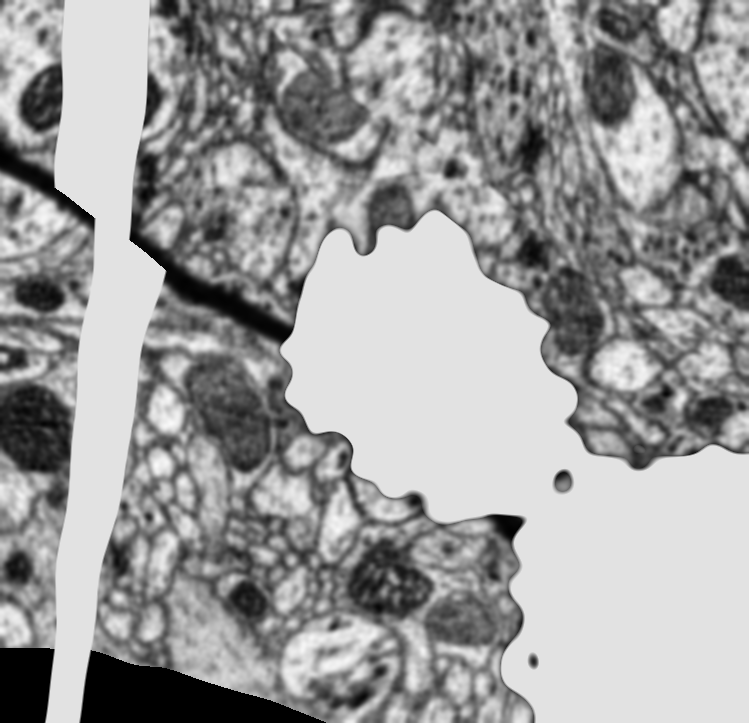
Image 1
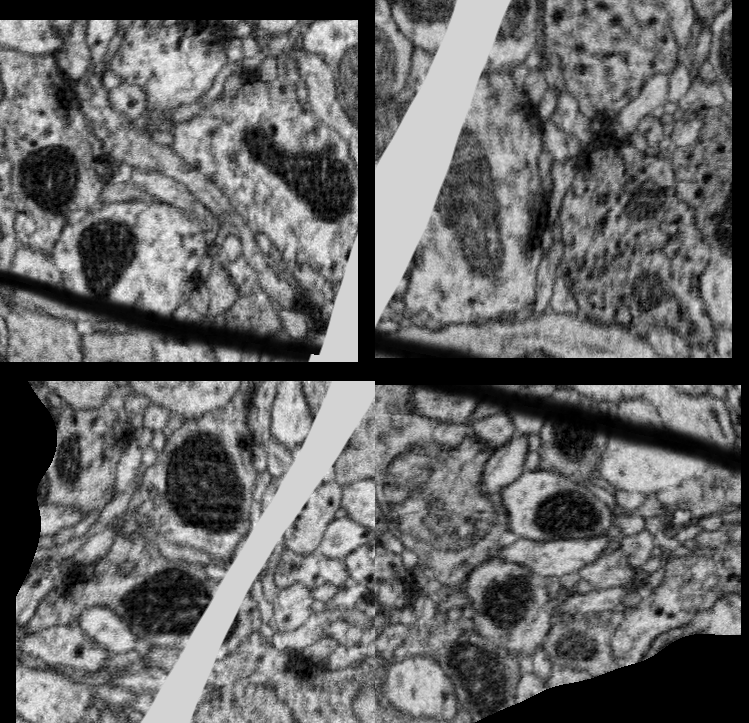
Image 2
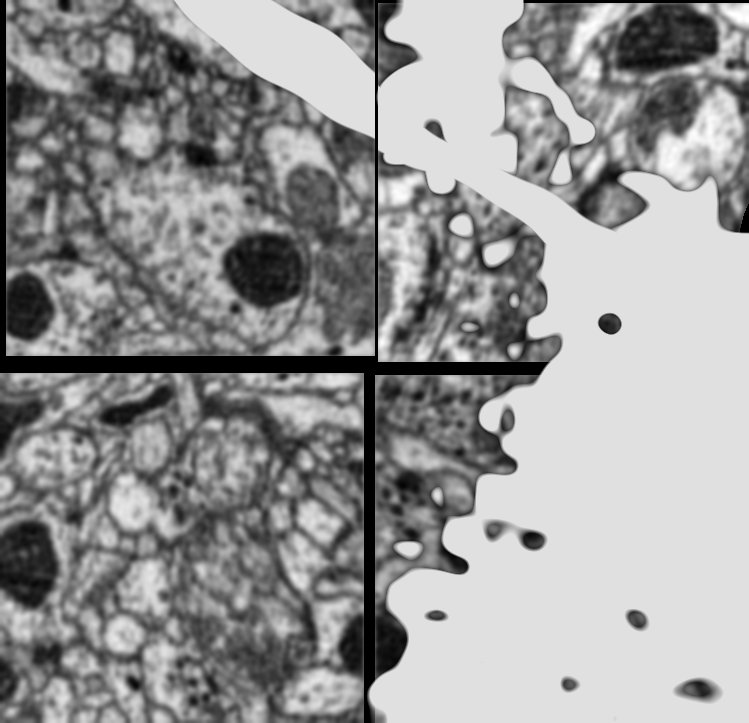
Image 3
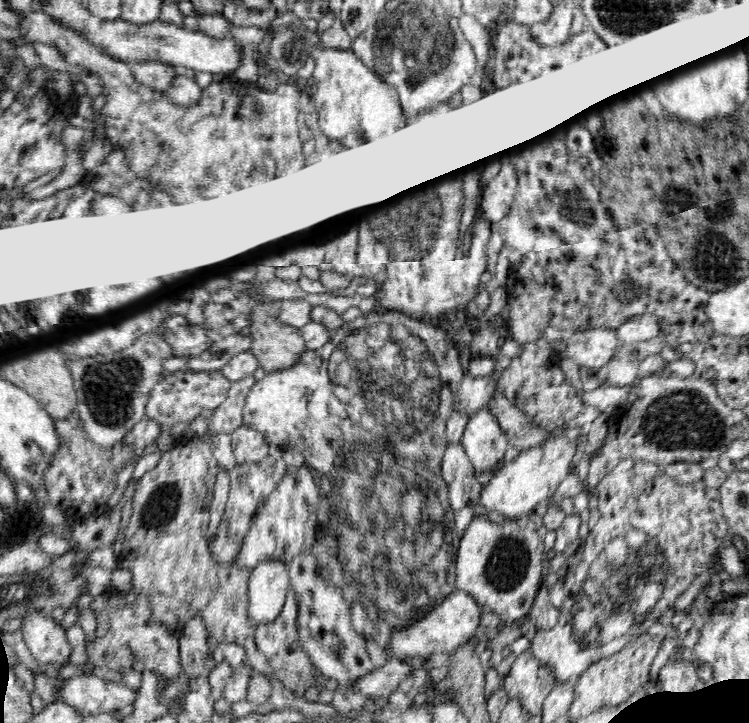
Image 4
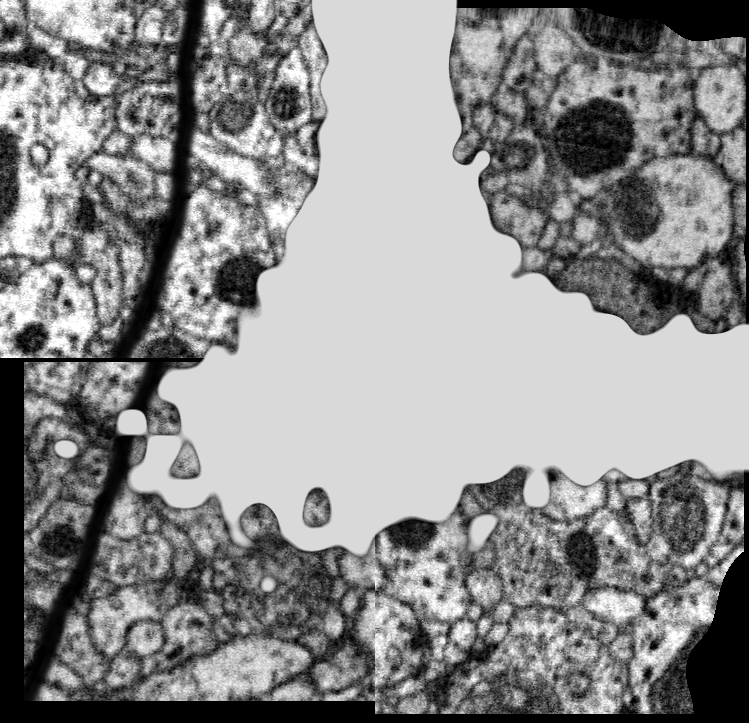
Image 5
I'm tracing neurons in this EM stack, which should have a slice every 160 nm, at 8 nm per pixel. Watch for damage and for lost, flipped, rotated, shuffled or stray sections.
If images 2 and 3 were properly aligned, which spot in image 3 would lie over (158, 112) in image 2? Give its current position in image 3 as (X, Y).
(103, 163)

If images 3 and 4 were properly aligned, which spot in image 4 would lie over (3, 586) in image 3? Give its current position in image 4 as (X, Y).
(145, 544)

